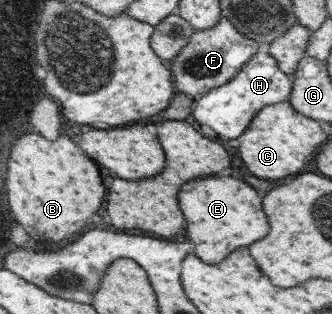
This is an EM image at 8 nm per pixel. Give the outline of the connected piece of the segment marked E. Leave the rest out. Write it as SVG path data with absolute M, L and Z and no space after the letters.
M229 173L202 176L182 184L178 205L186 222L187 240L193 246L193 252L203 262L215 264L236 248L248 247L261 240L269 230L261 202L253 187Z

